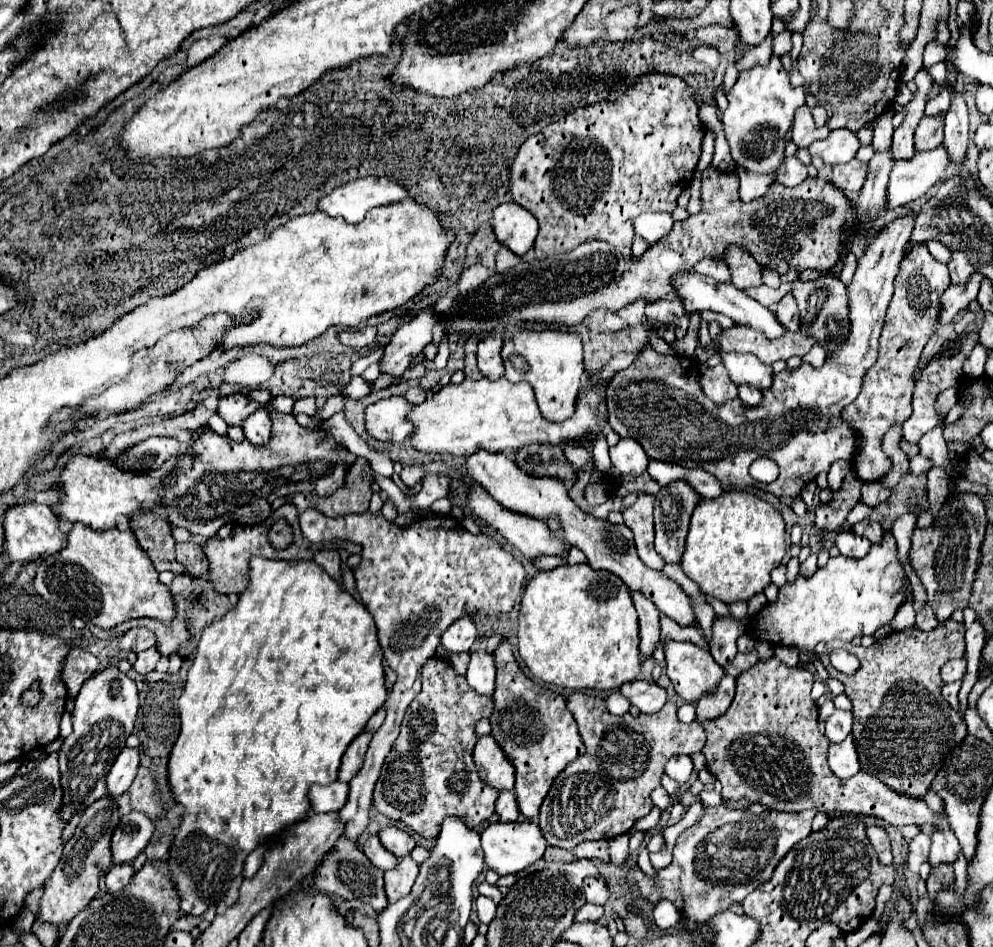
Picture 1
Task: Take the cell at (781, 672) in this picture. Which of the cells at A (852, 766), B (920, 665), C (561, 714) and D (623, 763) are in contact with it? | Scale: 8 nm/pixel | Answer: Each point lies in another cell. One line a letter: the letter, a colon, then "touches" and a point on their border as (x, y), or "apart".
A: touches (833, 771)
B: touches (890, 786)
C: apart
D: touches (705, 736)

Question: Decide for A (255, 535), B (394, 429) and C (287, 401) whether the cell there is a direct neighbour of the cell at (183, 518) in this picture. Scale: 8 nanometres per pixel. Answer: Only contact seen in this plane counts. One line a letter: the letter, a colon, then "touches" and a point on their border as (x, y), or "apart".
A: touches (250, 524)
B: apart
C: touches (279, 411)

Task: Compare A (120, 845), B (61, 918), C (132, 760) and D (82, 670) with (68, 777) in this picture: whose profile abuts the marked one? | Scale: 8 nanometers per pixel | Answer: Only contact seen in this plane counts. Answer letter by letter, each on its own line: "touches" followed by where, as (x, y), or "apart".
A: apart
B: touches (95, 800)
C: touches (110, 768)
D: touches (84, 682)

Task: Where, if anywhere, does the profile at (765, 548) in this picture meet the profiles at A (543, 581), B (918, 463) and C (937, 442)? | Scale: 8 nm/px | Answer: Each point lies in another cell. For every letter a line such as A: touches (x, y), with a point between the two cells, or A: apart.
A: apart
B: apart
C: apart

